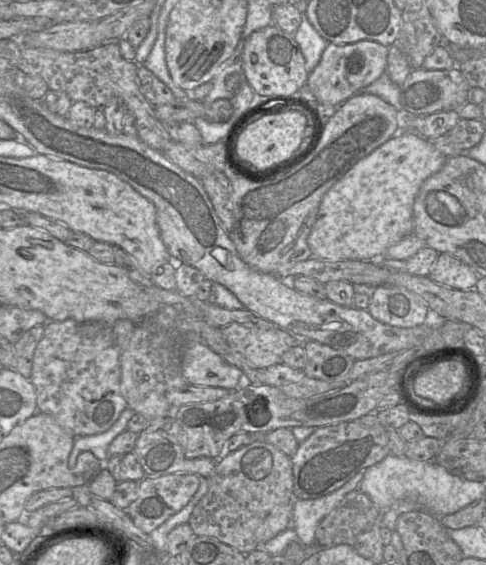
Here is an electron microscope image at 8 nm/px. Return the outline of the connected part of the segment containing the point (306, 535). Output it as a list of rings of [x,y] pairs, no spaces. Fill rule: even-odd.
[[[359,472],[342,487],[327,495],[295,500],[290,527],[306,546],[315,544],[315,531],[320,521],[341,502],[345,495],[358,489],[363,474]]]

